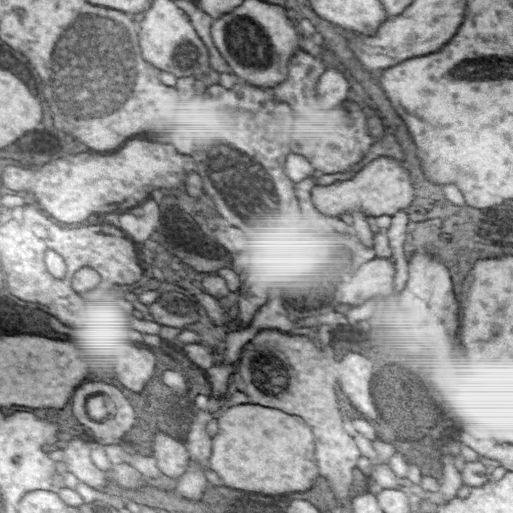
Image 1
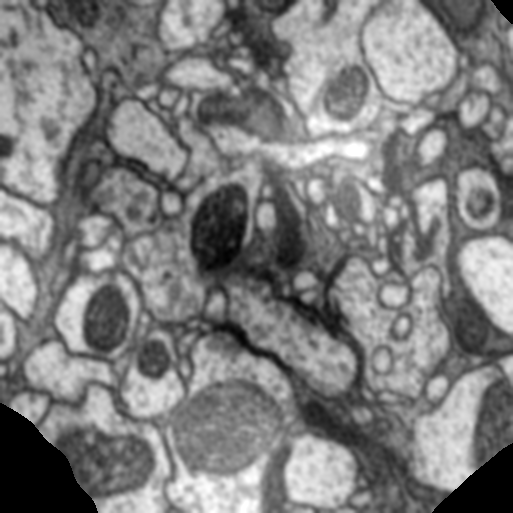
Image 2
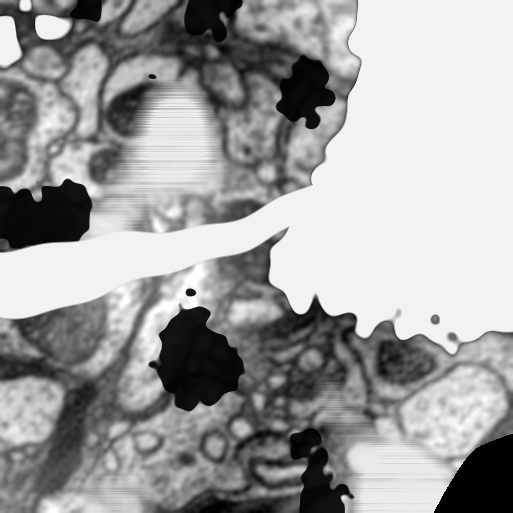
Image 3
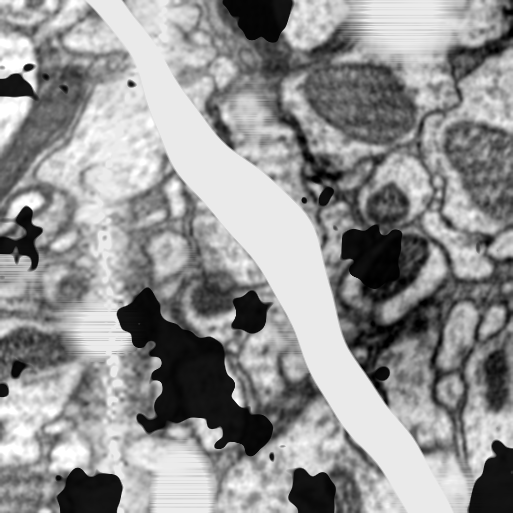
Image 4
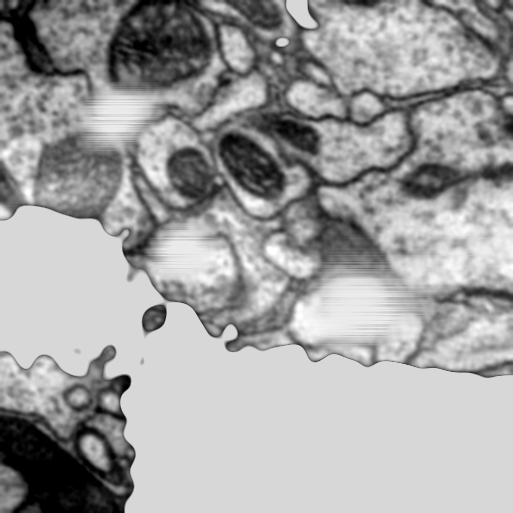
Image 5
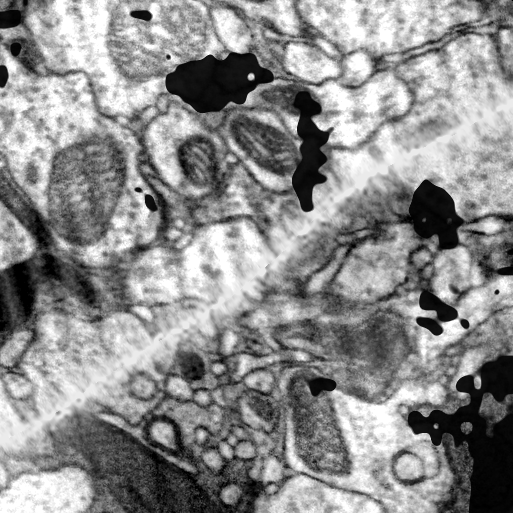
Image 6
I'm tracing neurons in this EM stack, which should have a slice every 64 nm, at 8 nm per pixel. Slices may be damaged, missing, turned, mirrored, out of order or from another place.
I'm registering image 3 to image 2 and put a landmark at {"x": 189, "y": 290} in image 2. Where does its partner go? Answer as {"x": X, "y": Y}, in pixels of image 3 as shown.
{"x": 178, "y": 198}

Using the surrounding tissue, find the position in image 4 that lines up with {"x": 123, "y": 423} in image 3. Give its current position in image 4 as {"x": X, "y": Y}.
{"x": 227, "y": 71}

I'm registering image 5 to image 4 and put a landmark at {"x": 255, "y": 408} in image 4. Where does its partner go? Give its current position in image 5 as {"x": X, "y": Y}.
{"x": 352, "y": 260}

